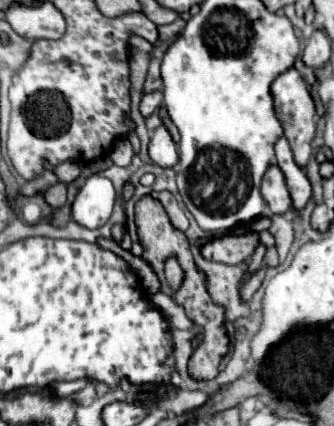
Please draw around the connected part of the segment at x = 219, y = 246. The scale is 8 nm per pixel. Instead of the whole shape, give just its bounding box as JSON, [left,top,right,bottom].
[201,232,260,266]

